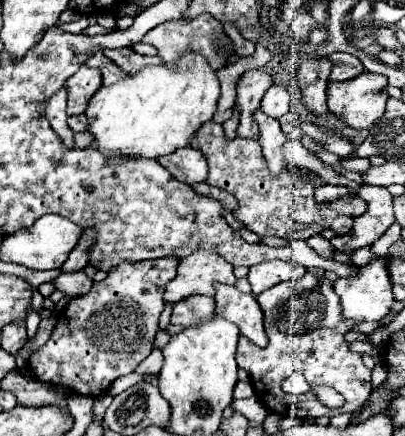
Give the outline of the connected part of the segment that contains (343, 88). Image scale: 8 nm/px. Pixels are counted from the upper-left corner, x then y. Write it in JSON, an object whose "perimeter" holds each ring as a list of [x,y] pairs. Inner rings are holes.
{"perimeter":[[[363,71],[359,77],[341,83],[329,83],[327,105],[343,117],[353,129],[369,129],[385,111],[385,87],[389,81],[385,75]]]}

